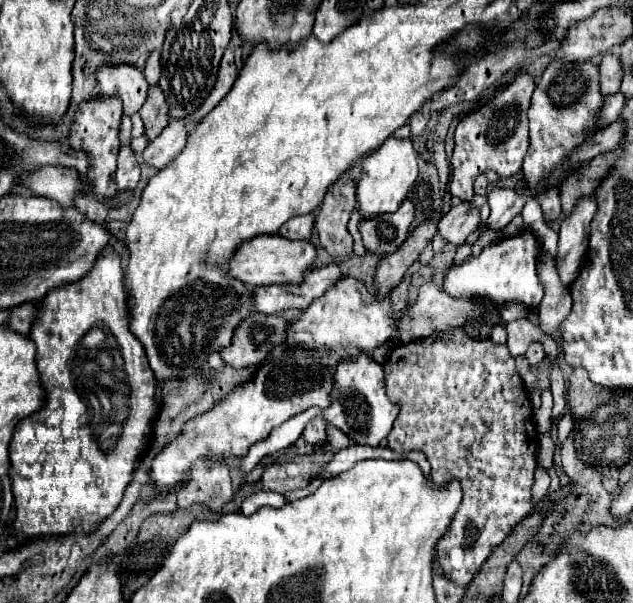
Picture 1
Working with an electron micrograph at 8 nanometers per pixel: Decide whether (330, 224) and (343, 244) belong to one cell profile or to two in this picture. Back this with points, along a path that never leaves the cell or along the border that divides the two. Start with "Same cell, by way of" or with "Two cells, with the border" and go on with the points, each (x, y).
Same cell, by way of (341, 246)

